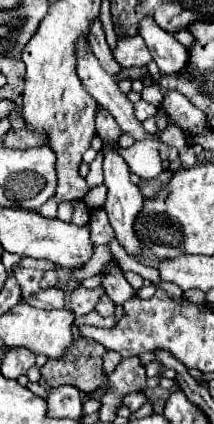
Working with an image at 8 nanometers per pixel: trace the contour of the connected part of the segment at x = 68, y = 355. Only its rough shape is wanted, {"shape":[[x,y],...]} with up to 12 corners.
{"shape":[[79,338],[41,376],[51,388],[93,392],[103,384],[105,348]]}

